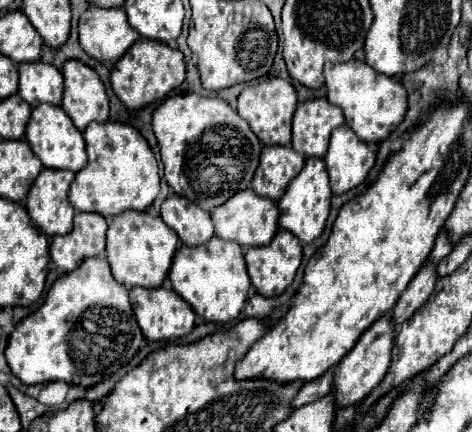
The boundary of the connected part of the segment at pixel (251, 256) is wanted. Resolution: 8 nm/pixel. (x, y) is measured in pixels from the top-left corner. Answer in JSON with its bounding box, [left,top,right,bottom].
[246,230,302,298]

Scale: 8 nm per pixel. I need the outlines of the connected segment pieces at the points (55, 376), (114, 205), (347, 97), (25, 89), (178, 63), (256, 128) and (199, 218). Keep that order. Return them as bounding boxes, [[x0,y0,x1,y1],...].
[[6,256,144,388],[70,122,160,218],[324,60,408,142],[18,60,62,106],[110,38,186,110],[238,78,296,144],[160,196,214,246]]

